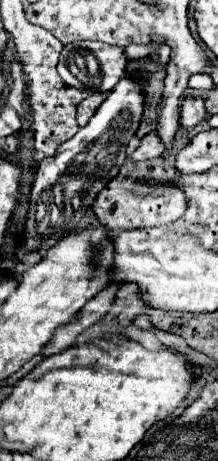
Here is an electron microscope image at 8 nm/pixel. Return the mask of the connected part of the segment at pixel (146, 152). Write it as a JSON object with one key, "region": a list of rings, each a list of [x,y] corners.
{"region":[[[150,132],[140,140],[140,146],[132,152],[130,158],[134,162],[142,162],[142,160],[148,160],[148,158],[156,158],[160,154],[162,154],[162,142],[158,140],[156,132]]]}

